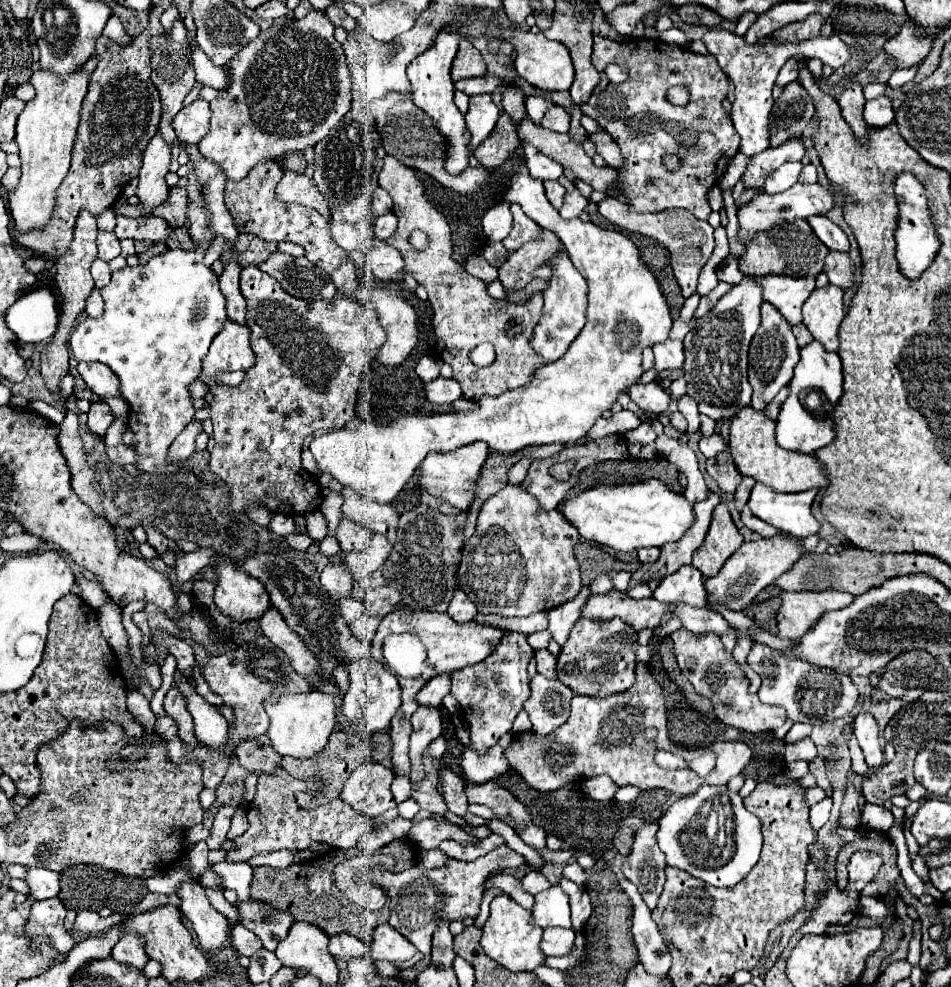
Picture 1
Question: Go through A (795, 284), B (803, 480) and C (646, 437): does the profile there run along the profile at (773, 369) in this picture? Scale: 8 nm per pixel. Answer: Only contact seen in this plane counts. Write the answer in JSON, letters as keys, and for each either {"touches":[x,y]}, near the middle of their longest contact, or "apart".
{"A":{"touches":[779,312]},"B":{"touches":[755,408]},"C":"apart"}

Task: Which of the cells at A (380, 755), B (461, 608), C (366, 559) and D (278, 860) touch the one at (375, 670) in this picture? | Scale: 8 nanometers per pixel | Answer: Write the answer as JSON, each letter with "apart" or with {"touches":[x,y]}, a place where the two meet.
{"A":{"touches":[379,732]},"B":"apart","C":"apart","D":"apart"}

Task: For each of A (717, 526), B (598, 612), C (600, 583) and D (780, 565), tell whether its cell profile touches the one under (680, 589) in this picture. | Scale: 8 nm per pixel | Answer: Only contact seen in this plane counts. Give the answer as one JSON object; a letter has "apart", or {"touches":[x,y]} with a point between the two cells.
{"A":{"touches":[699,570]},"B":{"touches":[661,602]},"C":"apart","D":{"touches":[707,593]}}

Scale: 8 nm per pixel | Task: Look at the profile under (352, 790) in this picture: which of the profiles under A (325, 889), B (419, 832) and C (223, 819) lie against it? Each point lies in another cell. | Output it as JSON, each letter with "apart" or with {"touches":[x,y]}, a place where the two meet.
{"A":"apart","B":"apart","C":"apart"}

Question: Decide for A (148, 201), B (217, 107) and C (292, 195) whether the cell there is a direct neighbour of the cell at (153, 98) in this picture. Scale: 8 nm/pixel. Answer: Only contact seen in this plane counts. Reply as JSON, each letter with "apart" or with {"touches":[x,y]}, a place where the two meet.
{"A":{"touches":[143,152]},"B":"apart","C":"apart"}

